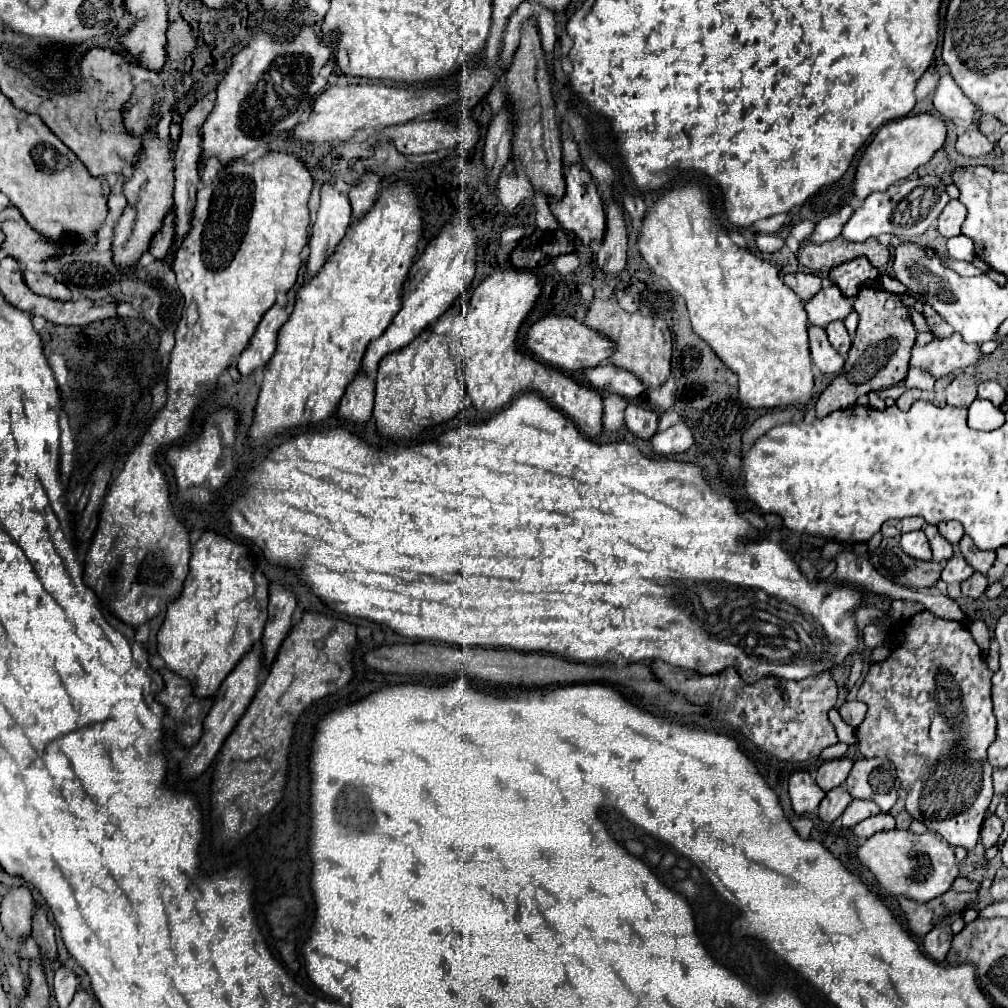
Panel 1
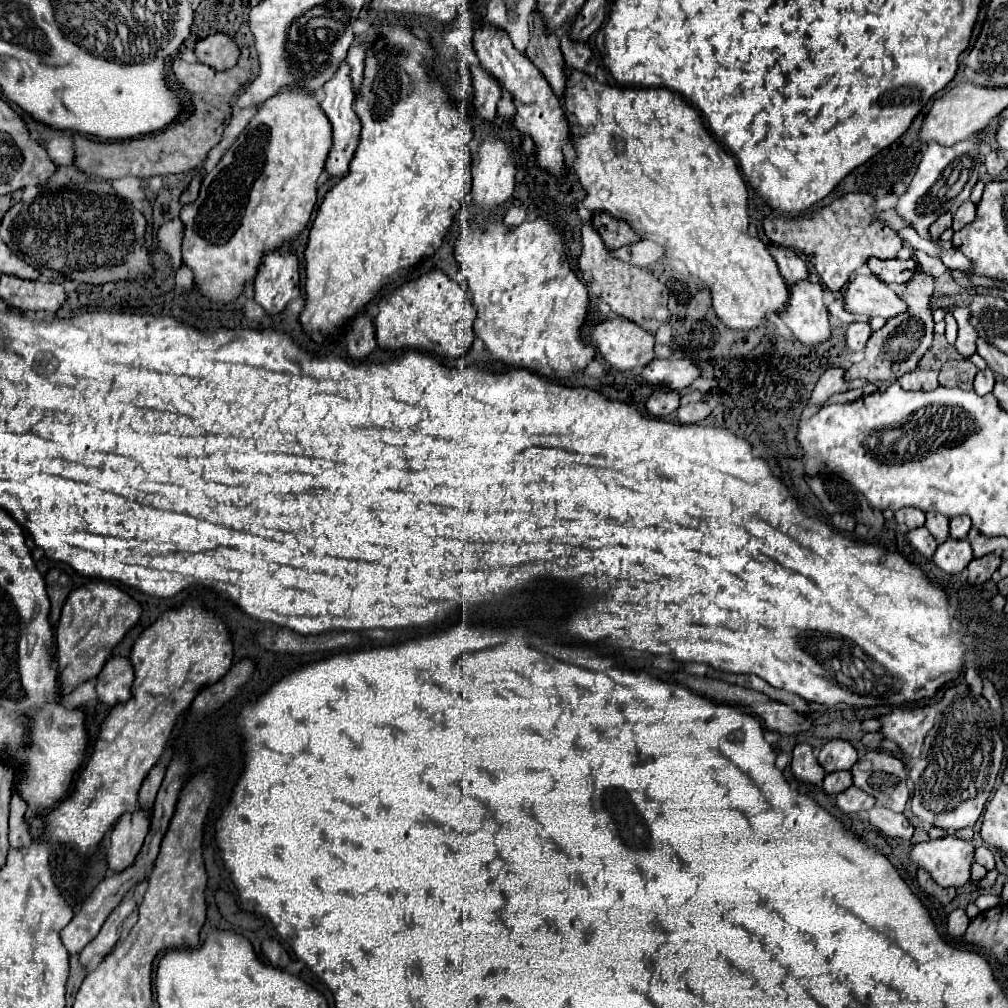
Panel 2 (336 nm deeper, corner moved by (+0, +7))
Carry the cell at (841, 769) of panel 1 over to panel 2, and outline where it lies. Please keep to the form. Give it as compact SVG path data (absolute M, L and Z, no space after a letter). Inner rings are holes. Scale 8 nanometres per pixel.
M835 739L835 741L829 741L821 747L819 763L827 773L841 771L841 769L851 769L857 763L857 751L851 743Z

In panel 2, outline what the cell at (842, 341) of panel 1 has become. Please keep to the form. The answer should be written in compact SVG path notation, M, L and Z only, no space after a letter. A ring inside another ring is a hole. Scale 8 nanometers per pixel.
M851 323L851 325L847 325L845 337L847 337L847 345L853 351L863 351L867 339L871 337L871 327L869 327L869 323Z

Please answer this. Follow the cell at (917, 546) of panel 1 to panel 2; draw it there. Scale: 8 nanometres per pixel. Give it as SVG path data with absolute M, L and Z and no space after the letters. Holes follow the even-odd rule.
M919 527L919 529L913 529L907 533L911 545L923 555L923 557L931 557L937 549L937 543L935 543L935 537L929 533L927 527Z

